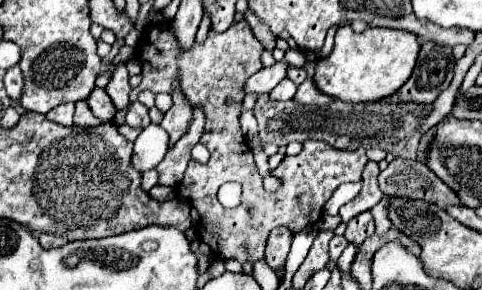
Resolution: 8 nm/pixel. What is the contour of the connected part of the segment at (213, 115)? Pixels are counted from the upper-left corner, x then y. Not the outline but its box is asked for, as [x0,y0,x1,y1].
[114,20,366,262]

